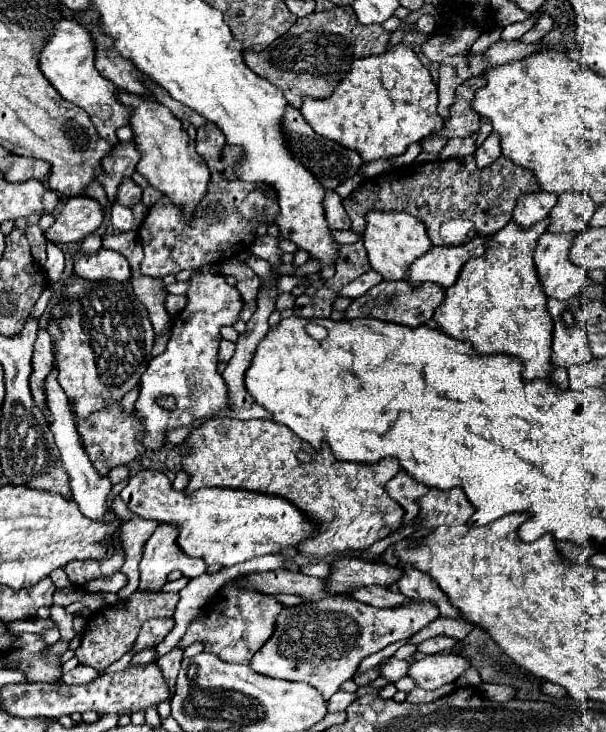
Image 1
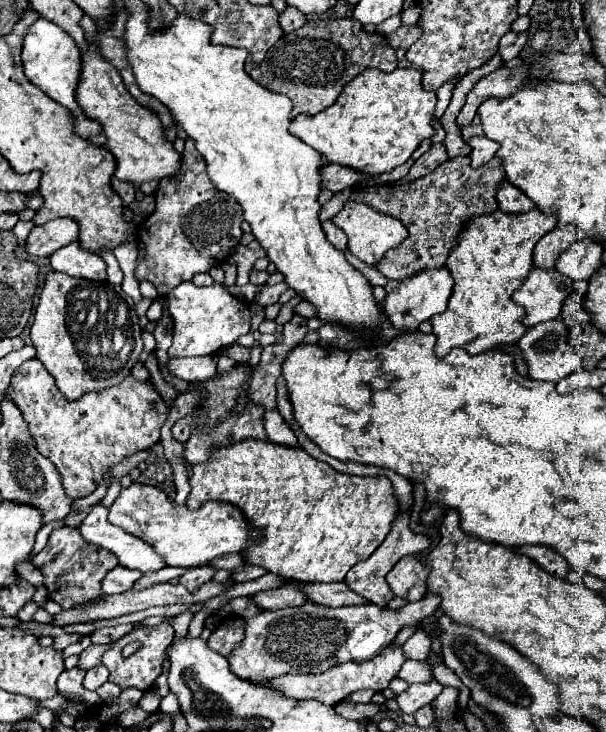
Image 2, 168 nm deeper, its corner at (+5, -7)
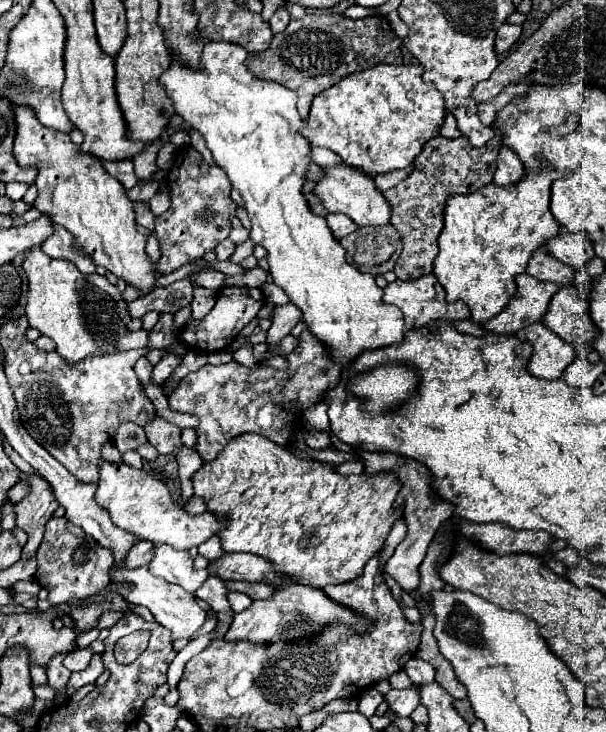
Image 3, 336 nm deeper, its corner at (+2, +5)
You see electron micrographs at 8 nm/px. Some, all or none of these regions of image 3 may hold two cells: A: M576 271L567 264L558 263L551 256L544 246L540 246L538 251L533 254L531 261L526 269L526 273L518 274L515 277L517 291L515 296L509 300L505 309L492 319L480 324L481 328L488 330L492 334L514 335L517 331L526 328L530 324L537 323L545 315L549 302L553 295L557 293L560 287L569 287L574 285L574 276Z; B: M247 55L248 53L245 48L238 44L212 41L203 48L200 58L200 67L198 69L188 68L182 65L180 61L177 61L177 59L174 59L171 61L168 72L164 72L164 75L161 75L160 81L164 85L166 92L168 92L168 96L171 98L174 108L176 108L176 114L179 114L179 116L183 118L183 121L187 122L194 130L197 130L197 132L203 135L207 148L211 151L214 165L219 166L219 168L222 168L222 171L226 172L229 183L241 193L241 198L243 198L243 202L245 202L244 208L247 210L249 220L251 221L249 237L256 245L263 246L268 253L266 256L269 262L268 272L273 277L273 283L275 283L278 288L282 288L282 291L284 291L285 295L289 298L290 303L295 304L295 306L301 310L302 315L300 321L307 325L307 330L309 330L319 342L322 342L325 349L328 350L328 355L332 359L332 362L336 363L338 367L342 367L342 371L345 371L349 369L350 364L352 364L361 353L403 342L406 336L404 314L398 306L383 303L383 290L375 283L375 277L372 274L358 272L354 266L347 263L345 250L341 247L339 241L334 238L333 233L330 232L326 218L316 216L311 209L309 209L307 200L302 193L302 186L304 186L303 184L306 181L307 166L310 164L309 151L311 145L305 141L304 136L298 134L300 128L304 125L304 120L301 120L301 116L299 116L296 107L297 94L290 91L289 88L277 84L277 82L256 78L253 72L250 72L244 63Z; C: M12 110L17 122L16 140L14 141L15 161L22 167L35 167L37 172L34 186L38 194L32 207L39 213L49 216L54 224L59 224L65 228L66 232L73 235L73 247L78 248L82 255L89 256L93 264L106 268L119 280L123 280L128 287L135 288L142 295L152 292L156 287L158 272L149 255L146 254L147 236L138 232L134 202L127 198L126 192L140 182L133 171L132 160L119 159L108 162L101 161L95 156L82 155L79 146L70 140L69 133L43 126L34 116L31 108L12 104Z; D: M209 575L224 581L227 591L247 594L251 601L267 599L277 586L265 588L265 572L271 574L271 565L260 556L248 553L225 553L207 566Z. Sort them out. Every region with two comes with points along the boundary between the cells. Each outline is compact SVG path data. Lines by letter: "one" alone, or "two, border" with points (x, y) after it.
A: two, border (525, 273), (541, 281), (555, 283), (559, 287)
B: one
C: two, border (102, 161), (103, 170), (108, 175), (111, 175), (125, 191)
D: two, border (224, 581), (243, 580), (262, 581)

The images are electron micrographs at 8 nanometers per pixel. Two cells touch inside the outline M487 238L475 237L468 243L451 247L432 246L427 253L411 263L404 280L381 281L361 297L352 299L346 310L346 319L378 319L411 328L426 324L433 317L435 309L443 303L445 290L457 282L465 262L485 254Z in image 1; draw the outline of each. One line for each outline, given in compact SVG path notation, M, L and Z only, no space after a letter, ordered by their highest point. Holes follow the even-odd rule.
M488 236L475 237L468 243L451 247L432 246L427 253L415 259L409 266L406 281L411 288L432 283L446 289L459 278L466 261L482 257Z
M406 279L398 281L384 280L368 289L361 297L352 299L346 310L346 319L378 319L397 323L406 327L419 327L433 317L435 309L444 301L445 290L438 285L428 283L411 288Z

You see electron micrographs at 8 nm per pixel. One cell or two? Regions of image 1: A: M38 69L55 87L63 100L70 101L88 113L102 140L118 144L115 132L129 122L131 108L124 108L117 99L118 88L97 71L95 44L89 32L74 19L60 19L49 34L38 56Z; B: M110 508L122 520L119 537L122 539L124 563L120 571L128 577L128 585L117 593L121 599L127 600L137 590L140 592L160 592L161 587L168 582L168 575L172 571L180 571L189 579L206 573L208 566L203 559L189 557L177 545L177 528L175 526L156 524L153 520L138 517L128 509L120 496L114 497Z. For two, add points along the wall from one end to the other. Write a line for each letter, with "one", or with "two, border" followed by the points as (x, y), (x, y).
A: one
B: two, border (158, 524), (142, 548), (138, 564), (138, 589)

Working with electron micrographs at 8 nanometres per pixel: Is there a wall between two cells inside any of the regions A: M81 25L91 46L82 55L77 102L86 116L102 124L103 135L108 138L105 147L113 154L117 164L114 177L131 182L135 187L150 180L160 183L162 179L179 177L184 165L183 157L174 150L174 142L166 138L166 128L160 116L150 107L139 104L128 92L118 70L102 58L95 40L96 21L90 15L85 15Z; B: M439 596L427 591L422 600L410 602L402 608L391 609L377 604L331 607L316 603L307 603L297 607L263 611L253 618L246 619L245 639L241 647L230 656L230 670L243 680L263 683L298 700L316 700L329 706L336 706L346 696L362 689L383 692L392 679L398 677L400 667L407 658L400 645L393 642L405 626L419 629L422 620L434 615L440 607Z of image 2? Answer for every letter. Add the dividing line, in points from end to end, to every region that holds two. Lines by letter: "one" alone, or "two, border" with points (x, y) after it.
A: one
B: two, border (393, 643), (363, 661), (338, 663), (318, 673), (285, 673), (263, 683)

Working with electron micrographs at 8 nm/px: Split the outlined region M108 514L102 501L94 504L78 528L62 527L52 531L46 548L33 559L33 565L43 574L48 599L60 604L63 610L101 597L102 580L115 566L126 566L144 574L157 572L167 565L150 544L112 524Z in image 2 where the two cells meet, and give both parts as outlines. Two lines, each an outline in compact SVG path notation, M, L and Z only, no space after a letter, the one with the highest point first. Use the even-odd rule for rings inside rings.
M102 501L92 506L92 510L88 512L77 528L86 542L102 549L110 550L110 552L113 552L117 556L119 565L139 570L142 574L157 572L157 570L161 570L161 568L163 569L167 565L164 563L162 557L156 554L154 548L150 547L150 544L147 544L141 538L137 538L137 536L129 534L129 532L126 532L126 530L119 526L112 524L108 520L108 514L109 510L106 506L102 505Z
M62 527L51 532L46 548L34 557L33 565L43 574L48 599L60 604L63 610L70 610L77 604L101 597L102 580L119 562L110 550L86 542L76 527Z

